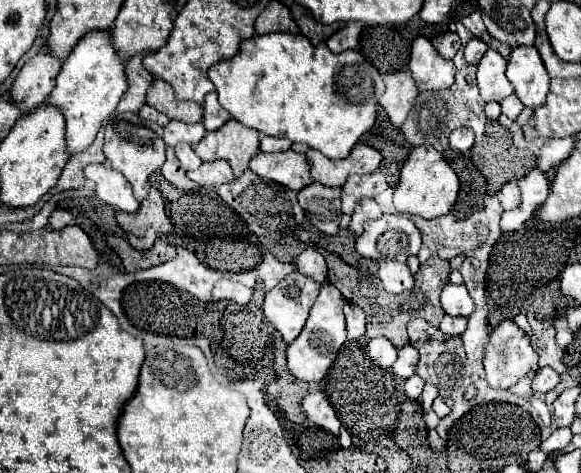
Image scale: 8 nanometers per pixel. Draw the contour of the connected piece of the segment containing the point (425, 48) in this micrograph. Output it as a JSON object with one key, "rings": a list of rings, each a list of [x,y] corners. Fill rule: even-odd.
{"rings":[[[418,37],[412,43],[408,67],[420,91],[448,89],[454,83],[454,63],[444,59],[426,37]]]}

